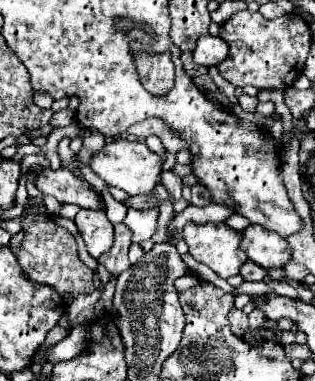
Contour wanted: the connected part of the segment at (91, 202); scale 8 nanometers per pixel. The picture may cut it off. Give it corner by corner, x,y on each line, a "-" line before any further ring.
42,168
34,172
34,184
40,192
54,196
62,204
76,204
80,208
92,208
98,210
102,204
102,198
82,180
78,180
70,170
50,170

